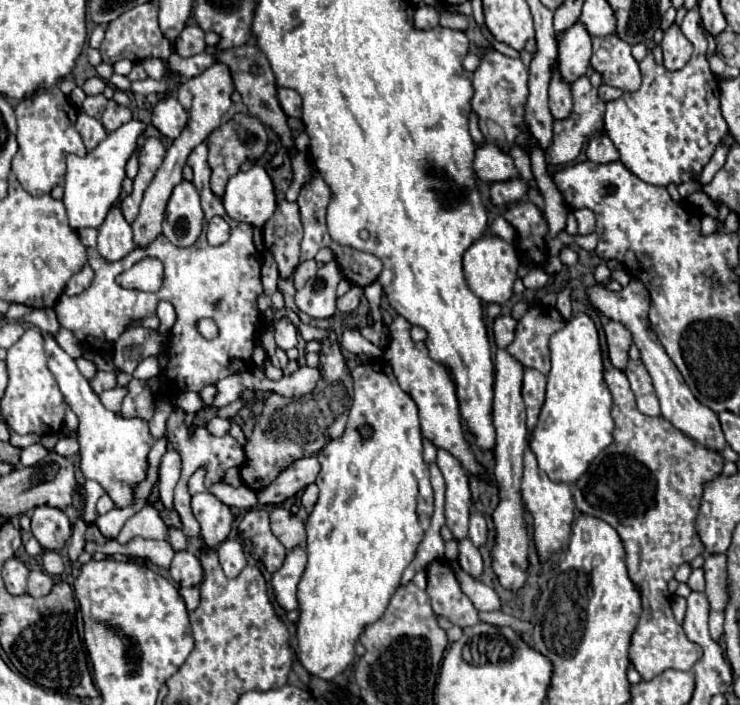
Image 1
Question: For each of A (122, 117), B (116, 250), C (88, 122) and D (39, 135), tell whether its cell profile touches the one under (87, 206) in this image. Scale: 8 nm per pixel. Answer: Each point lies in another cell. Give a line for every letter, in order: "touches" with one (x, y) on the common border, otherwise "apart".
A: touches (121, 126)
B: touches (107, 212)
C: touches (98, 143)
D: touches (65, 163)

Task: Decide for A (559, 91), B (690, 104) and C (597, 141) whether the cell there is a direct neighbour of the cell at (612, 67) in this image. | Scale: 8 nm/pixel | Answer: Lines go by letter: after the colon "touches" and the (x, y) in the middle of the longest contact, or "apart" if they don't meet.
A: apart
B: touches (641, 80)
C: apart

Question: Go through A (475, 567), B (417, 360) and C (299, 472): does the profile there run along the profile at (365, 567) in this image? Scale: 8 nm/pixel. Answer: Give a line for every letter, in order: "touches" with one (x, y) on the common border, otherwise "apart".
A: apart
B: touches (408, 396)
C: touches (320, 468)

